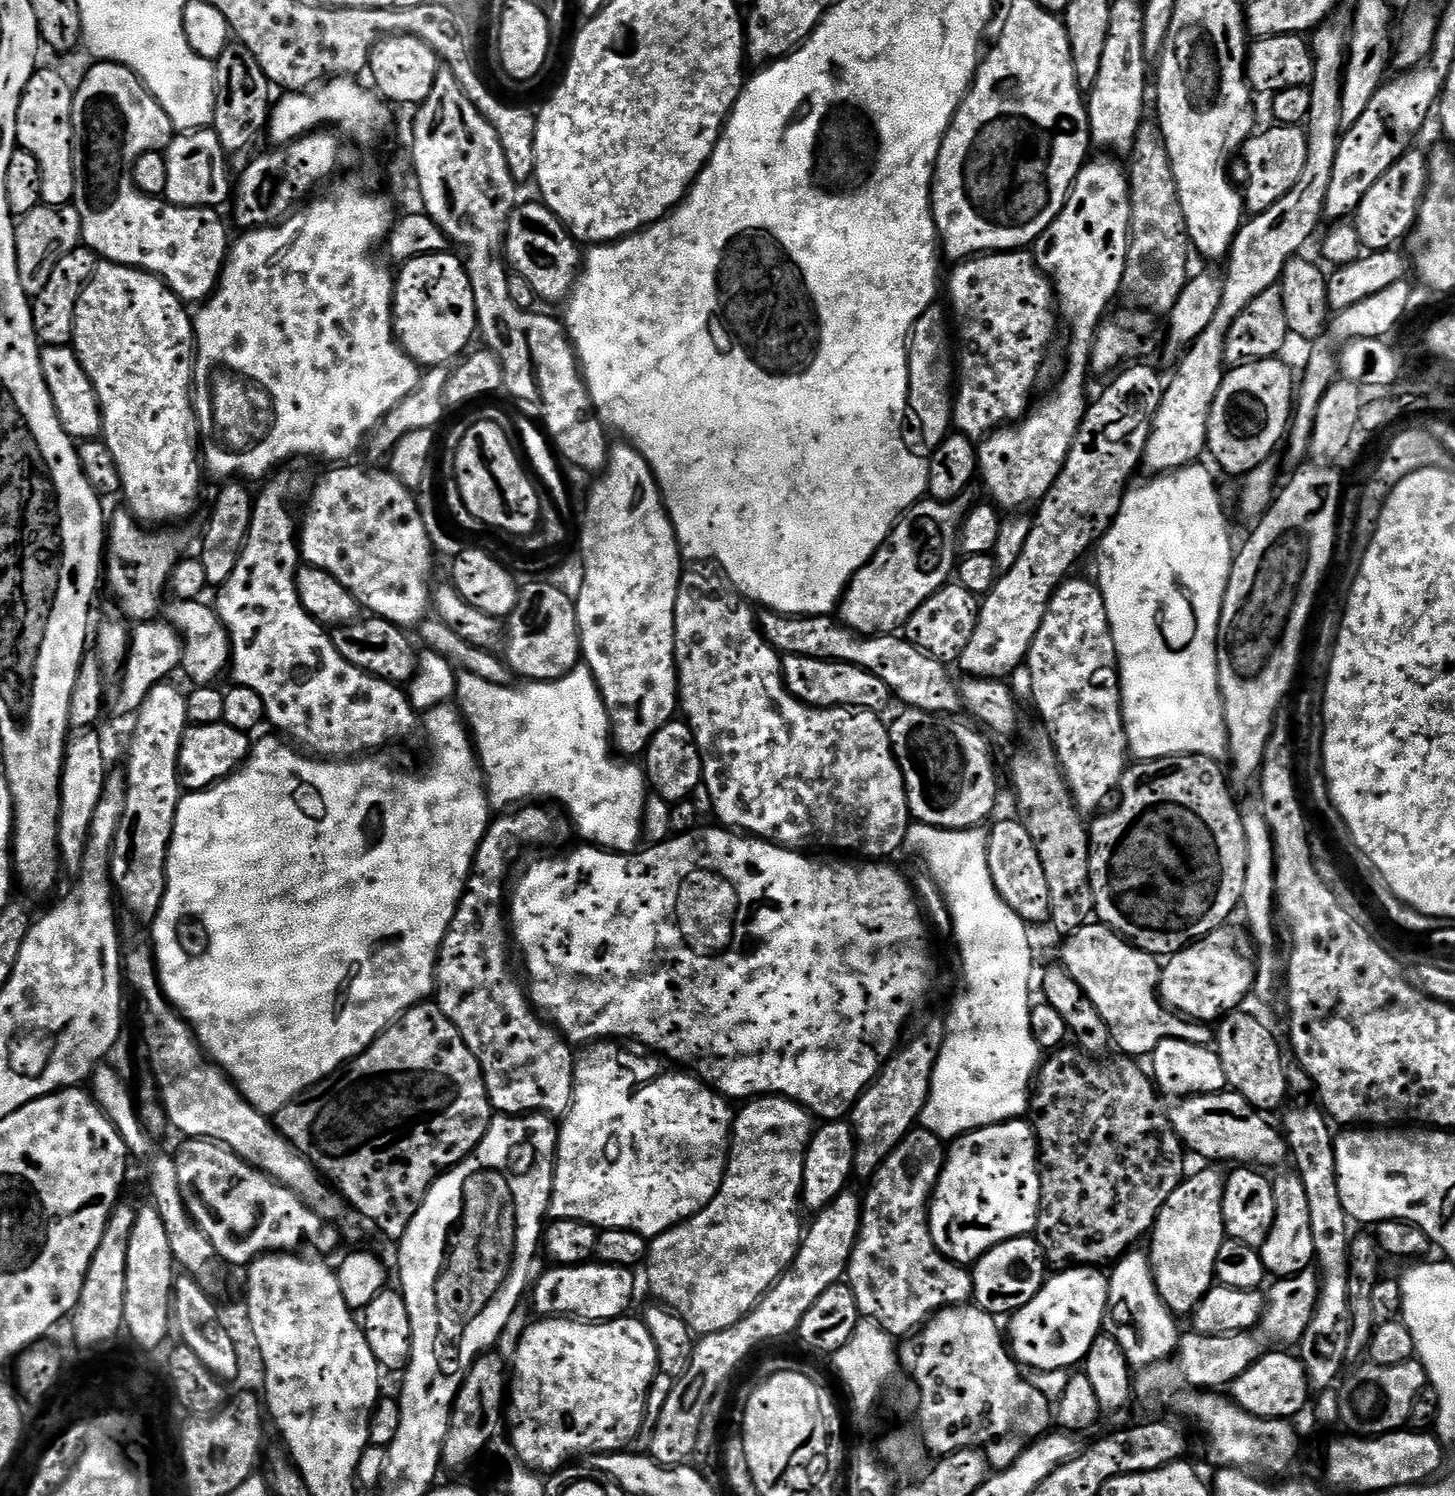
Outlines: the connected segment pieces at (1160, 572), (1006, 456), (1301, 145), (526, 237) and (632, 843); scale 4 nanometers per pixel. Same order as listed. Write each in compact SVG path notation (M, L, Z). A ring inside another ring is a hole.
M1203 463L1188 464L1185 468L1180 468L1177 472L1166 472L1157 475L1149 484L1144 484L1141 488L1133 487L1124 493L1124 501L1118 510L1118 514L1114 518L1112 525L1106 530L1106 534L1098 541L1096 552L1096 576L1098 587L1102 598L1106 602L1106 614L1110 622L1110 630L1114 638L1114 646L1116 647L1116 663L1120 669L1120 705L1124 711L1124 729L1128 735L1128 751L1137 761L1157 760L1163 756L1205 756L1217 762L1224 762L1229 759L1228 755L1228 731L1226 730L1226 718L1224 717L1224 707L1222 706L1222 698L1220 697L1220 683L1218 682L1218 654L1216 653L1216 639L1218 638L1218 626L1220 625L1220 611L1222 610L1222 602L1224 595L1228 589L1228 579L1230 578L1230 570L1234 559L1234 544L1232 548L1232 536L1228 533L1228 520L1224 517L1224 504L1220 501L1220 492L1216 489L1216 480L1212 477L1212 472L1208 468L1203 468Z
M1095 158L1089 159L1081 168L1080 173L1076 175L1075 182L1072 183L1070 194L1066 198L1066 202L1062 206L1062 210L1058 214L1058 218L1054 218L1054 222L1050 222L1050 226L1046 226L1046 230L1040 237L1036 239L1034 245L1034 255L1036 264L1039 266L1041 272L1052 281L1052 291L1055 292L1058 301L1058 316L1061 321L1068 323L1068 328L1072 331L1072 345L1068 348L1068 365L1064 368L1064 377L1060 380L1060 389L1057 390L1053 396L1044 396L1035 401L1031 405L1030 411L1023 420L1009 424L1003 428L996 429L991 435L983 437L978 444L978 476L984 484L988 487L991 503L995 504L1000 510L1024 510L1027 504L1035 505L1037 502L1044 499L1044 495L1050 490L1050 486L1054 484L1058 478L1058 474L1062 470L1062 466L1066 462L1066 458L1070 454L1070 446L1074 442L1074 438L1078 434L1080 424L1084 421L1084 414L1088 410L1090 403L1089 397L1084 397L1084 383L1090 377L1090 345L1096 339L1096 329L1100 327L1102 321L1105 319L1106 313L1104 311L1108 308L1108 303L1115 298L1116 295L1121 295L1124 286L1124 271L1126 270L1126 258L1128 257L1128 239L1132 237L1132 193L1128 191L1128 173L1123 167L1115 168L1112 164L1103 164L1100 160Z
M1271 127L1249 136L1242 149L1243 155L1252 156L1252 181L1242 192L1244 207L1252 216L1270 210L1274 202L1286 198L1286 194L1294 190L1294 182L1302 178L1308 162L1308 134L1303 127Z
M542 202L536 204L517 203L508 219L508 233L504 235L504 255L506 264L515 275L526 278L544 300L567 301L576 285L576 277L582 267L582 248L573 240L571 232L564 227L557 216Z
M577 666L557 680L537 680L521 685L516 688L512 684L486 682L486 678L463 670L456 674L458 711L468 725L480 769L484 772L489 805L493 809L500 808L496 810L512 810L529 802L551 802L568 813L575 831L579 835L581 832L589 845L625 854L637 851L644 832L650 785L639 763L621 758L614 751L612 723L594 674L586 666Z

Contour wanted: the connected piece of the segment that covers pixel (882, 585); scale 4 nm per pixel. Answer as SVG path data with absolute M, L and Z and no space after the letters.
M925 498L901 516L886 542L862 567L854 573L838 605L839 619L862 636L887 636L903 629L905 622L939 588L953 579L958 567L958 537L962 523L961 505Z

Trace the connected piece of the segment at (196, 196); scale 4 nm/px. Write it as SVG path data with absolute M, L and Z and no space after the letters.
M211 127L199 128L197 132L173 135L164 157L166 158L166 190L163 199L169 204L177 204L180 208L219 209L220 204L229 203L229 157L219 141L218 134Z

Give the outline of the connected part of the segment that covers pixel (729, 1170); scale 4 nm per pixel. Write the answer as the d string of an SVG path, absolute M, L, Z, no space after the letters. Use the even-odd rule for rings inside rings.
M758 1096L749 1099L743 1105L744 1108L735 1113L732 1121L732 1139L728 1145L728 1167L724 1169L722 1186L718 1194L713 1198L701 1212L694 1214L688 1220L683 1220L678 1226L674 1226L669 1232L664 1232L655 1237L647 1245L646 1267L648 1266L648 1288L657 1296L659 1303L668 1308L682 1322L686 1322L688 1329L697 1337L709 1336L715 1332L726 1330L734 1326L747 1316L755 1308L758 1301L768 1293L768 1289L775 1284L776 1280L792 1265L796 1257L796 1249L799 1248L801 1239L806 1231L805 1225L800 1225L799 1212L802 1212L802 1178L804 1177L804 1156L808 1153L808 1143L812 1141L814 1131L814 1117L807 1108L802 1107L798 1102L787 1100L785 1096Z

